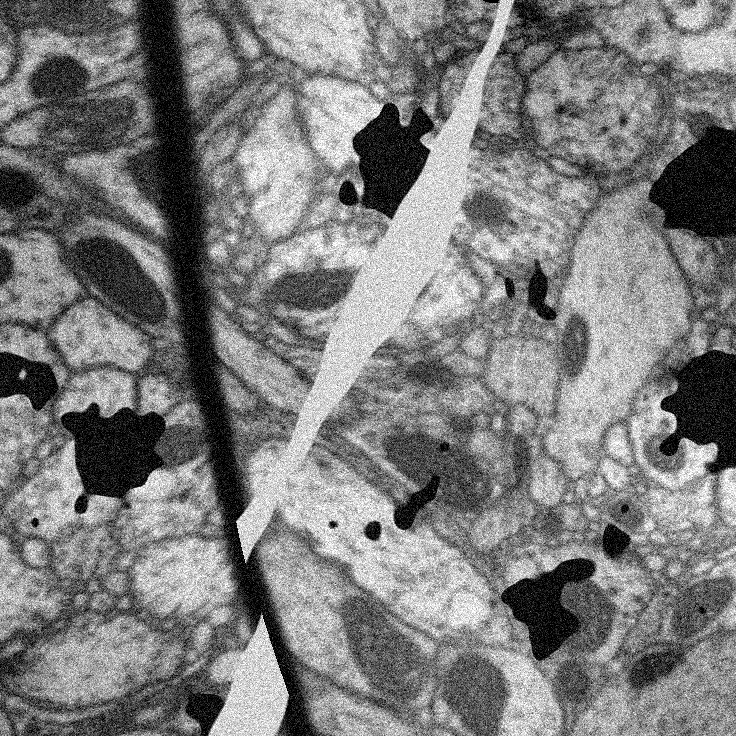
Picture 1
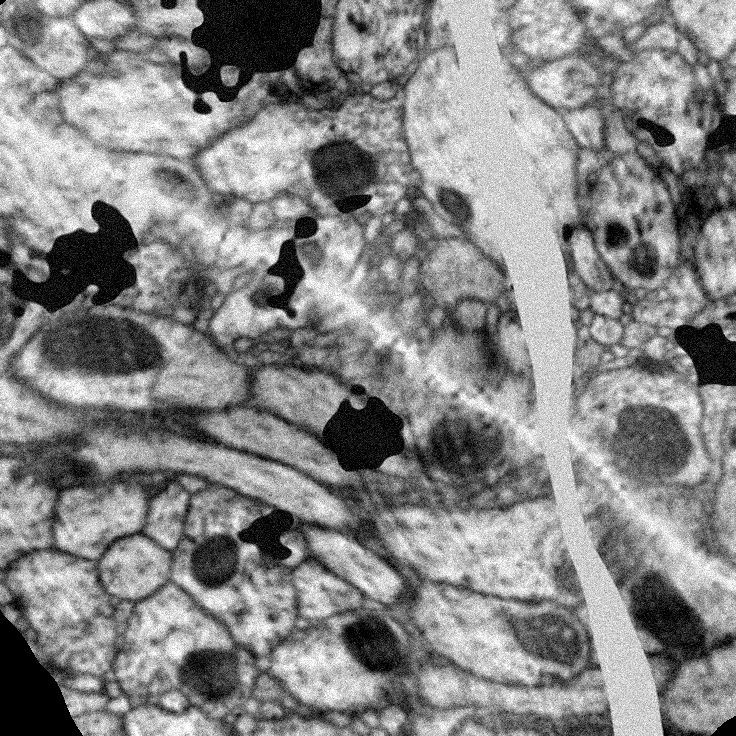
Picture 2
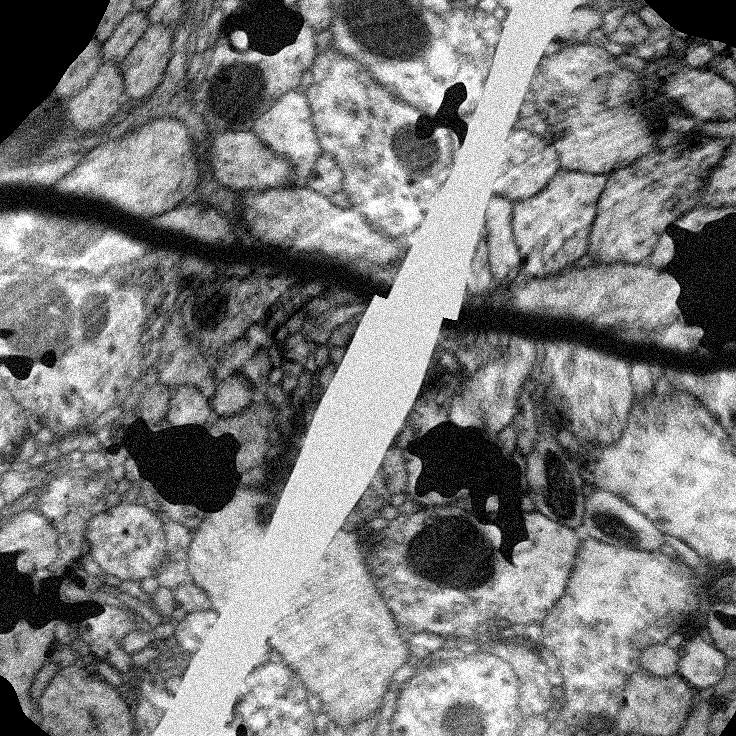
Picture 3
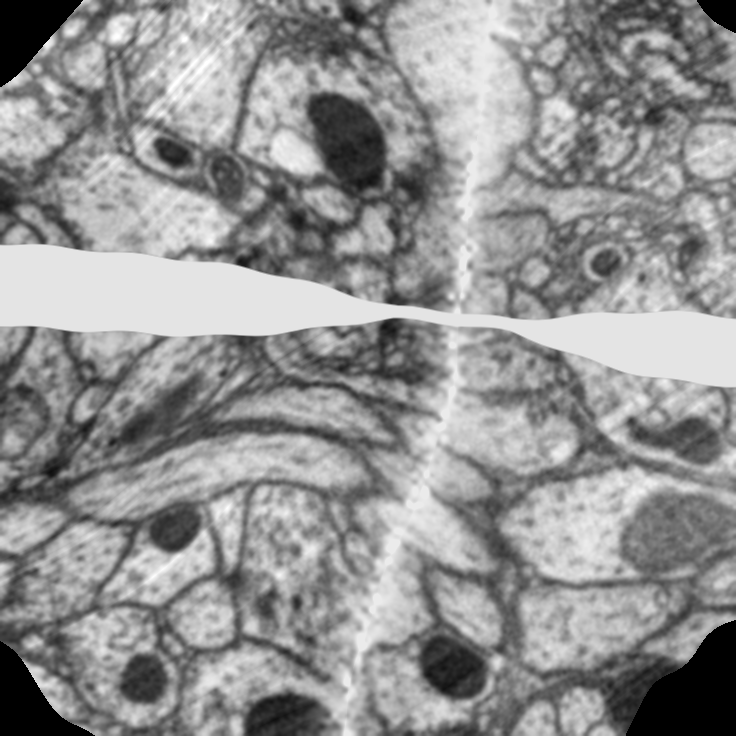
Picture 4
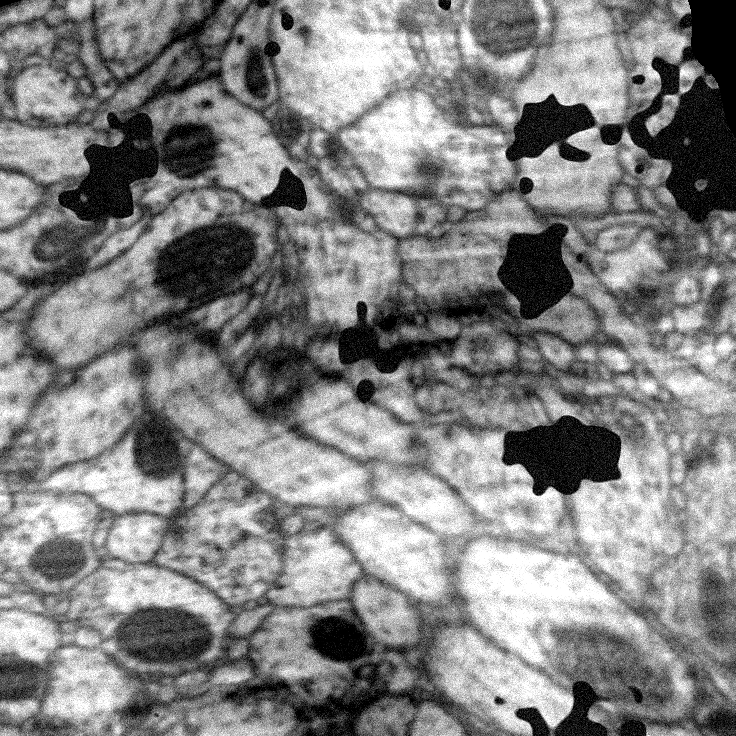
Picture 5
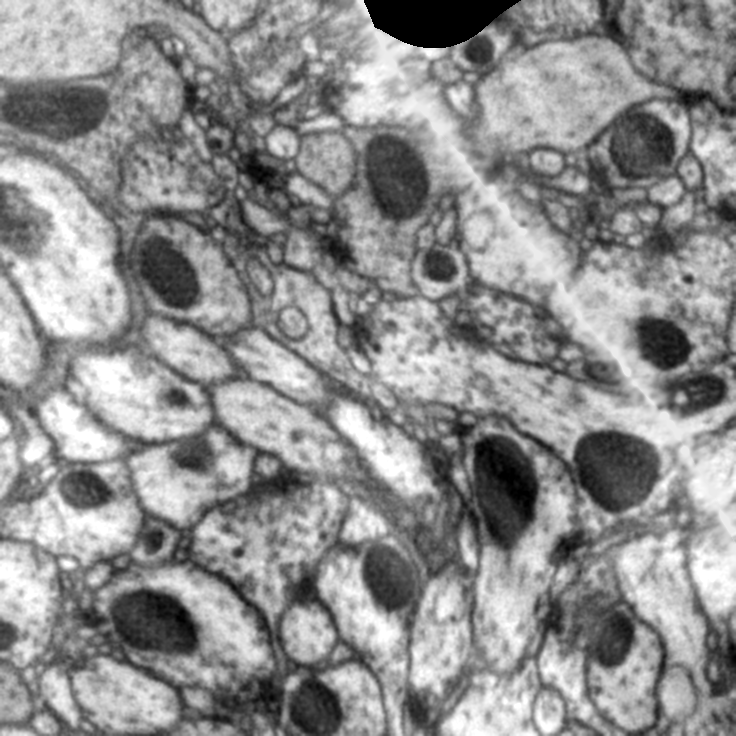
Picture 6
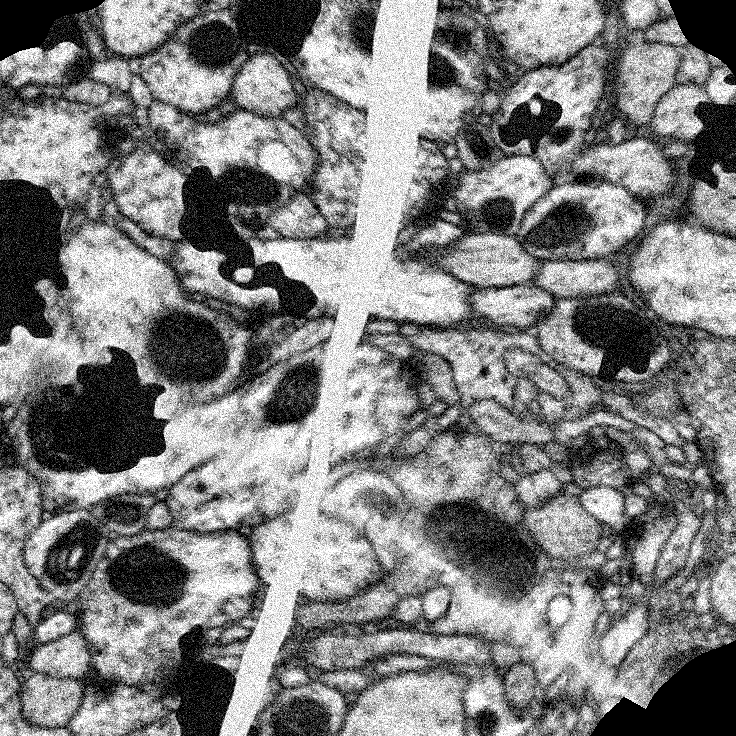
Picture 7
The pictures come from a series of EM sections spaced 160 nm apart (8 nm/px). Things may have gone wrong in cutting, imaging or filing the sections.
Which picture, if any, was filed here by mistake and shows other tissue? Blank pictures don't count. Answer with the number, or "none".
none

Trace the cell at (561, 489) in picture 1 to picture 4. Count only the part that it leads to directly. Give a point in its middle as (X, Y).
(535, 273)

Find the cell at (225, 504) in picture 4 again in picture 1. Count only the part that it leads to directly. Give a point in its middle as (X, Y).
(156, 396)

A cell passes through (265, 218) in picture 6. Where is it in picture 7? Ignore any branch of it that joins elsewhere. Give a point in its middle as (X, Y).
(502, 425)

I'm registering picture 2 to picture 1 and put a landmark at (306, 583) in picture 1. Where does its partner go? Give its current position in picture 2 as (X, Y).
(439, 601)

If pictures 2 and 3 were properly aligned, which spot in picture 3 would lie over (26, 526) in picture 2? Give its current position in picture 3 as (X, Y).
(637, 188)

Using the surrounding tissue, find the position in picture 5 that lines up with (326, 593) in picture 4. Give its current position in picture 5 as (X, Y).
(240, 548)

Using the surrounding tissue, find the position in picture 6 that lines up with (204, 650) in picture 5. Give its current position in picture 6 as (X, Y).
(133, 604)

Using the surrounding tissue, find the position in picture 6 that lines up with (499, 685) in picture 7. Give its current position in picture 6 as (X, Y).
(478, 67)

